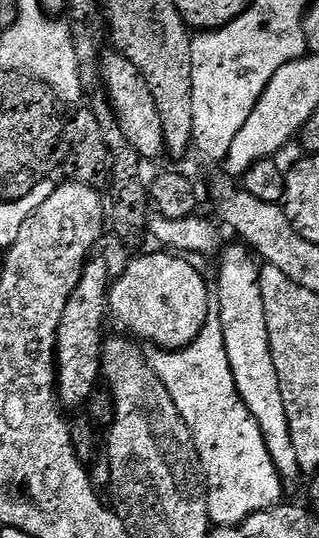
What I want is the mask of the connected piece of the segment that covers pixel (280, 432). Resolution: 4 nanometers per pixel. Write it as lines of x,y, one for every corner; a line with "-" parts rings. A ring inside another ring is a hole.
236,241
233,247
227,247
219,252
220,272
216,275
216,283
214,279
214,299
215,302
216,299
220,302
218,310
222,321
226,357
234,373
238,393
264,434
266,449
274,461
277,473
280,474
281,480
289,481
288,479
298,478
302,474
302,468
298,461
298,453
292,448
286,405
282,401
282,389
278,385
274,357
270,353
266,307
262,305
261,264
243,242

